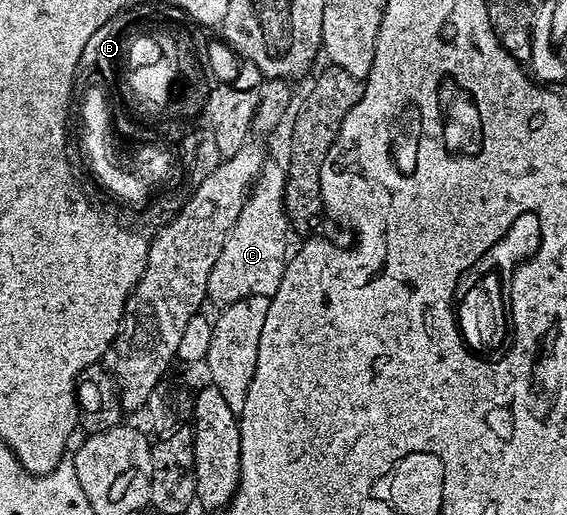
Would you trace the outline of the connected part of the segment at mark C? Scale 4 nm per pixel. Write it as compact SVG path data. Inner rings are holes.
M268 159L262 164L258 178L251 188L240 217L212 267L206 290L207 300L221 309L250 296L271 297L278 292L288 262L286 231L290 226L283 209L286 169L280 162Z

